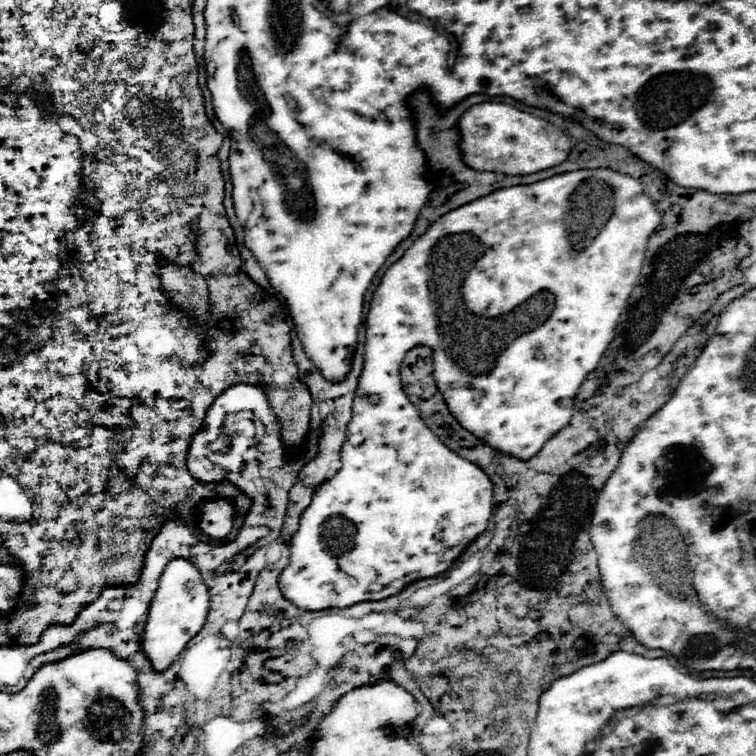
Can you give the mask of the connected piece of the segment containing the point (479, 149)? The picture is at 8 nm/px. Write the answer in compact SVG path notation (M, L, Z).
M482 102L478 106L472 106L464 112L458 126L462 132L460 146L464 152L464 160L474 170L534 174L562 164L570 148L570 138L560 128L502 102Z

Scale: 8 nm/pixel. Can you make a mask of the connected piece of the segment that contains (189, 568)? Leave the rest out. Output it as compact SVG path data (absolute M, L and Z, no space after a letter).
M174 558L162 572L158 590L150 602L148 620L142 632L142 654L150 658L154 670L166 670L176 656L184 650L188 640L192 640L206 622L208 614L208 590L204 586L200 570L182 558Z

